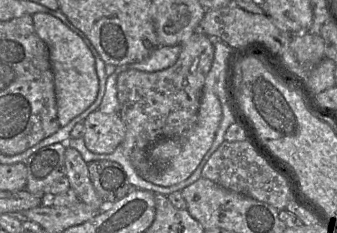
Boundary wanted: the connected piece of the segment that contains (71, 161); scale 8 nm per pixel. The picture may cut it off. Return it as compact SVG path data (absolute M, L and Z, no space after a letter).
M67 147L65 150L65 169L70 188L75 191L79 200L94 209L102 210L104 203L92 185L87 163L74 148Z

